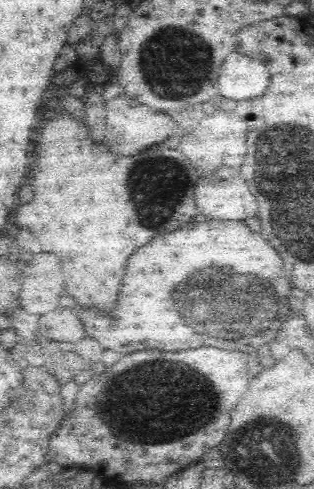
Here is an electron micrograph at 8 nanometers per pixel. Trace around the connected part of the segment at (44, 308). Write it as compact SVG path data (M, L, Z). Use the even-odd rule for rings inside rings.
M34 256L22 275L19 299L26 312L40 316L59 304L65 288L61 284L61 264L57 256Z

